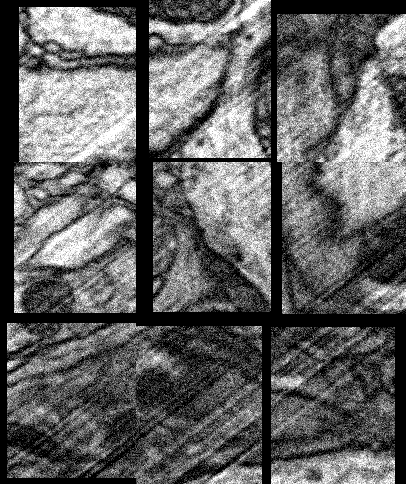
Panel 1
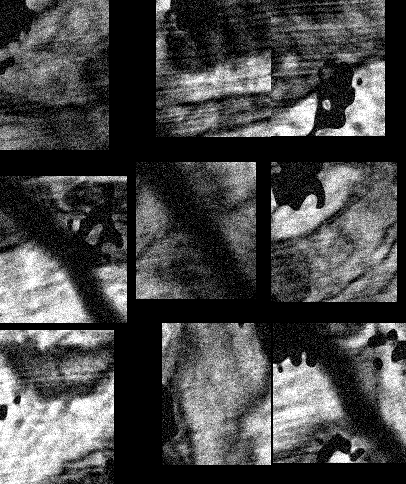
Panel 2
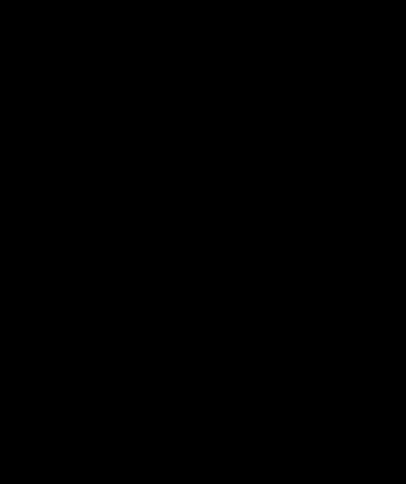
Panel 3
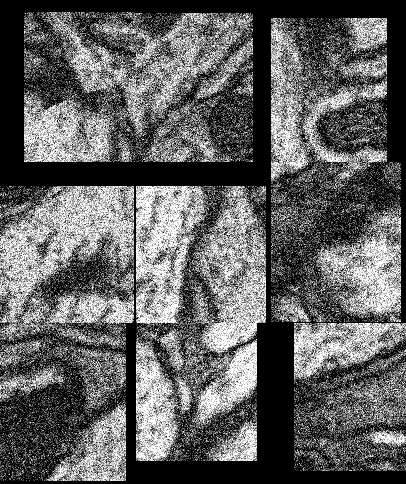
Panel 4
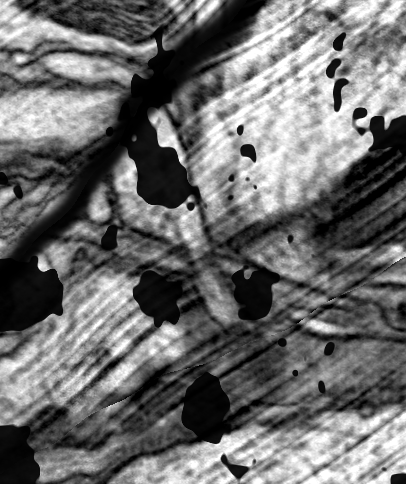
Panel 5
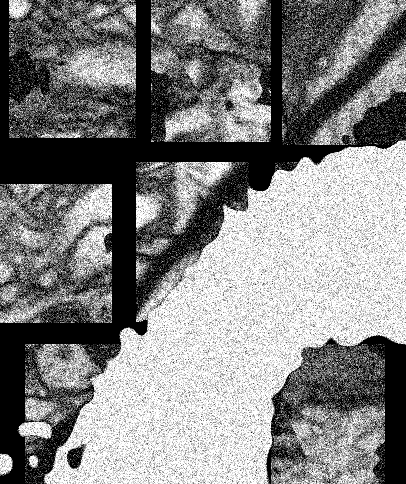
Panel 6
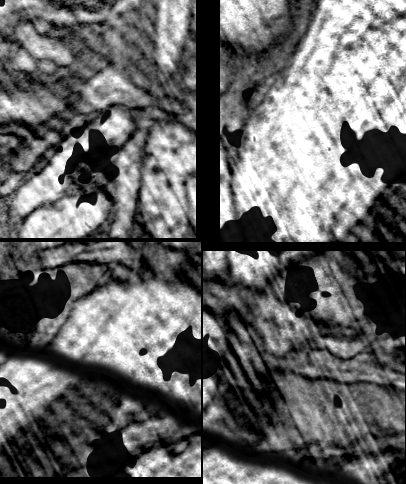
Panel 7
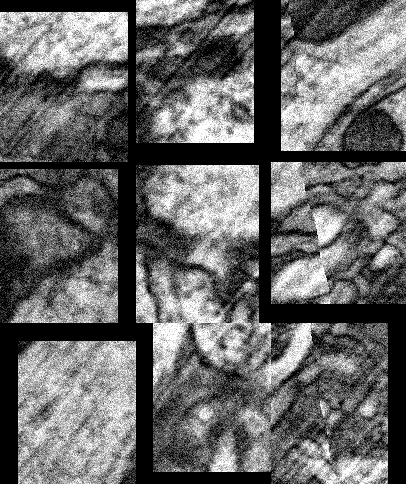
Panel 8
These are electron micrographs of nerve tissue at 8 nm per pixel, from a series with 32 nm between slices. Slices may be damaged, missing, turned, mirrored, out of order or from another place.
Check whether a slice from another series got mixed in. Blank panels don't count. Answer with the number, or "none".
none

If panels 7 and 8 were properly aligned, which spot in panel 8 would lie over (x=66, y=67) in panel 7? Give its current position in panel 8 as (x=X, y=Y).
(x=292, y=445)

